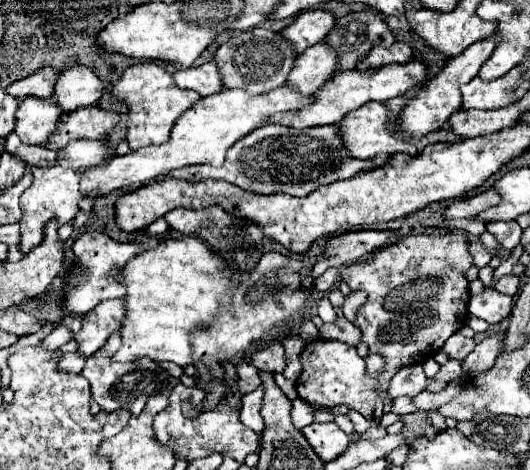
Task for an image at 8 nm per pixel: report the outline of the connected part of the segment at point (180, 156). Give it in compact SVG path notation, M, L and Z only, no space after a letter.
M288 84L266 94L250 94L246 90L234 88L234 90L224 90L220 94L202 98L188 112L184 112L184 116L176 120L176 126L170 138L166 140L166 144L138 148L126 156L112 156L108 162L84 170L80 178L80 190L84 196L104 196L118 188L142 186L148 180L166 176L170 170L176 170L176 168L184 168L192 164L222 166L226 150L234 146L238 140L242 140L244 136L248 136L252 130L266 126L276 112L300 110L312 102L314 102L312 96L302 96L296 88L290 88Z

